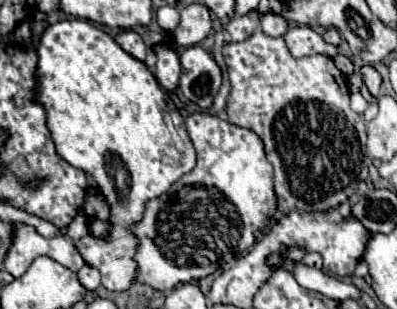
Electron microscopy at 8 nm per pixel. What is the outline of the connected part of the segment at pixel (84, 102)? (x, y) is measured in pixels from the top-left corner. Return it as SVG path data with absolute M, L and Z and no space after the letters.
M65 19L47 25L37 43L37 57L37 91L33 99L43 105L47 113L47 129L51 131L57 155L69 165L89 173L111 205L111 239L105 241L87 235L75 245L85 263L99 269L101 283L109 291L125 291L137 275L137 263L133 261L137 237L131 233L129 225L143 217L149 199L163 195L183 173L195 167L195 149L185 121L147 65L125 53L113 37L85 19Z

